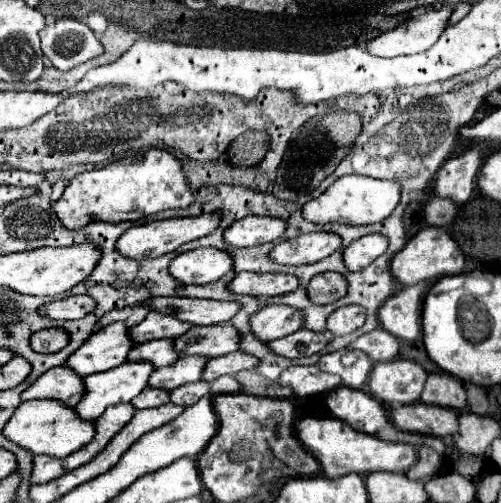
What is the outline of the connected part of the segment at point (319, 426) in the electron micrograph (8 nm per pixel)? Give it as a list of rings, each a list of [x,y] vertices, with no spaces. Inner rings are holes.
[[[306,417],[296,423],[298,439],[306,445],[306,449],[318,459],[322,471],[326,477],[342,477],[348,473],[360,473],[368,475],[374,471],[394,471],[394,473],[406,473],[414,461],[416,461],[416,449],[410,443],[388,443],[374,435],[354,431],[346,423],[340,423],[340,419],[334,417]]]

